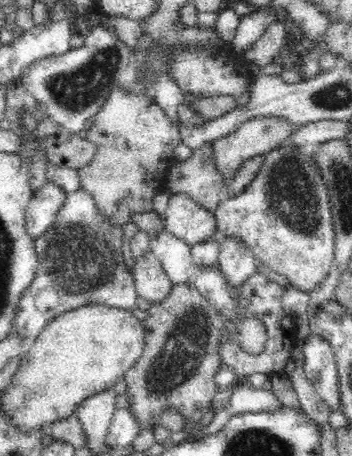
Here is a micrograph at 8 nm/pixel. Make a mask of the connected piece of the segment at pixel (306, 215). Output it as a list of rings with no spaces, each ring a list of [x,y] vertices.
[[[285,144],[262,155],[264,165],[252,182],[238,196],[222,200],[214,215],[217,230],[236,237],[260,264],[286,277],[290,286],[302,292],[313,291],[328,276],[335,257],[335,231],[332,226],[330,192],[326,180],[316,166],[315,156],[304,156],[299,145]]]

